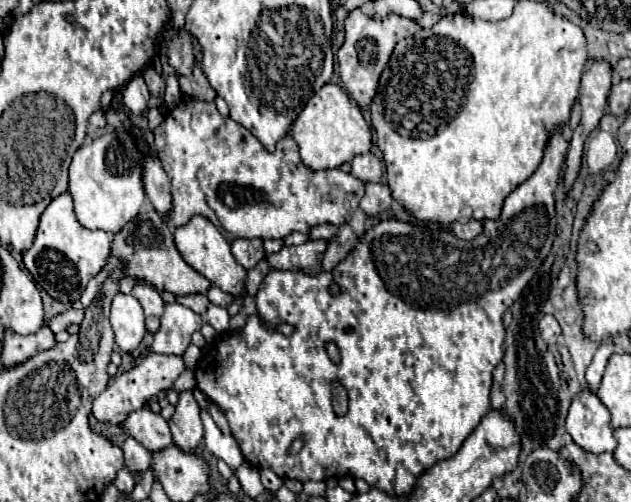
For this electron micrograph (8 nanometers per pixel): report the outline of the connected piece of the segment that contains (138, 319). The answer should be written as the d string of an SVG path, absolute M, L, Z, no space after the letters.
M118 293L112 299L110 323L116 343L124 353L132 353L146 335L142 305L132 295Z

